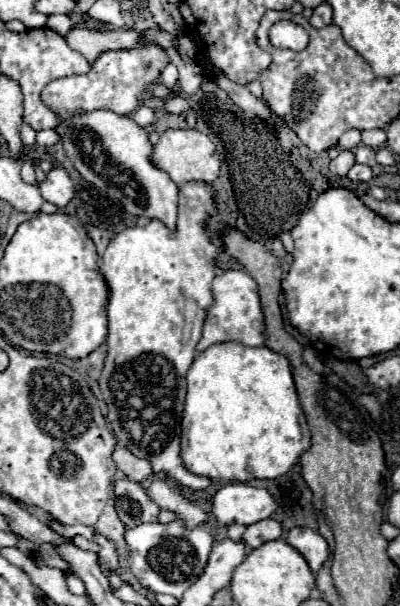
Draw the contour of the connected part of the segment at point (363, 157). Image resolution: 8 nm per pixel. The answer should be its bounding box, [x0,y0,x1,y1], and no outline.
[354,144,376,166]

